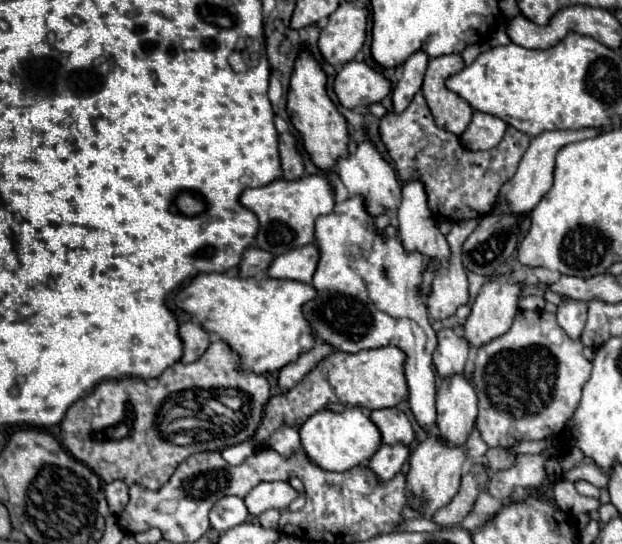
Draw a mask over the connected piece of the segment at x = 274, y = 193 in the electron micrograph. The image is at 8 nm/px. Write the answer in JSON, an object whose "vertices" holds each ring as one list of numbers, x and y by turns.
{"vertices":[[304,176,298,180,274,180,260,188,246,188,240,196,244,208,252,210,260,222,260,230,254,238,254,246,270,252,274,258,288,250,314,242,314,222,322,214,330,214,334,208,334,196,324,176]]}

